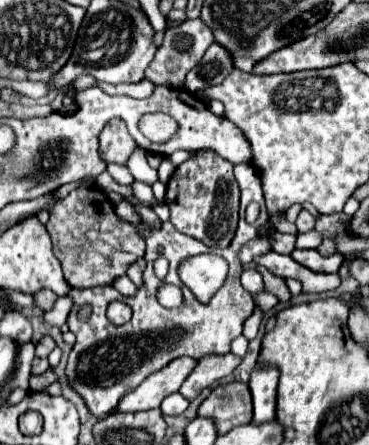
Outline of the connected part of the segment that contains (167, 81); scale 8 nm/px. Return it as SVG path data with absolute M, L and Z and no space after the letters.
M199 18L195 20L185 20L179 26L167 28L163 44L159 46L153 62L149 64L145 78L151 80L157 86L169 86L169 88L183 88L185 82L185 74L197 66L205 54L205 50L213 44L213 32L209 30L209 26L205 26L205 22L201 22Z

